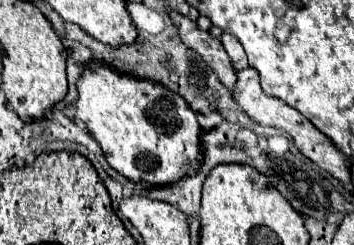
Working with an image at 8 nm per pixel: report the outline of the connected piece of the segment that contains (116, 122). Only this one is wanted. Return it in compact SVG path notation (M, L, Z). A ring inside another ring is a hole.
M97 62L85 68L85 72L77 82L77 88L79 88L79 98L75 102L77 108L75 118L87 124L91 136L101 144L103 156L119 174L123 174L131 182L147 182L151 186L175 184L177 180L187 176L191 162L199 158L203 130L201 124L197 122L197 114L179 94L171 92L159 82L135 78L109 66L101 66Z

